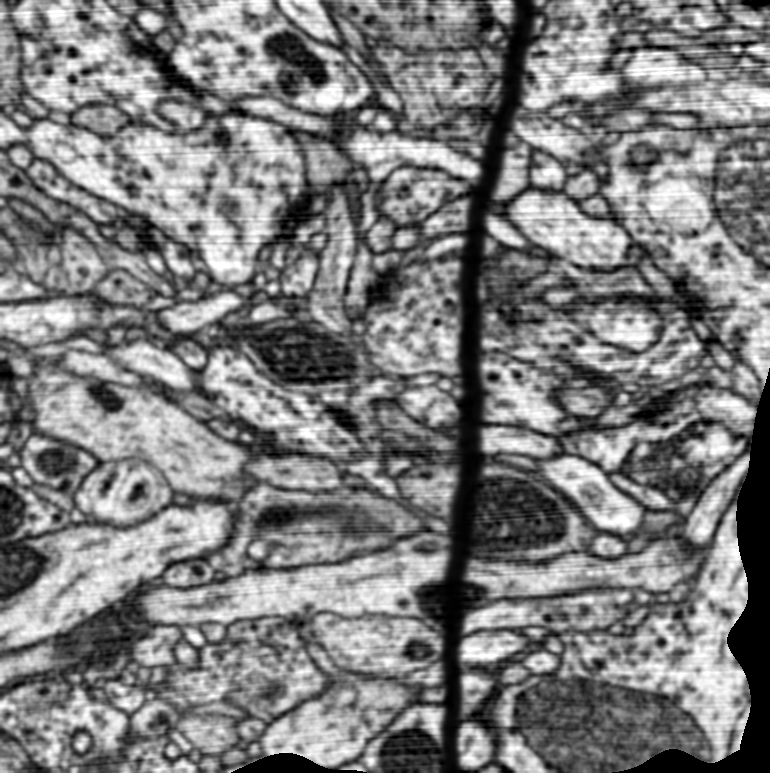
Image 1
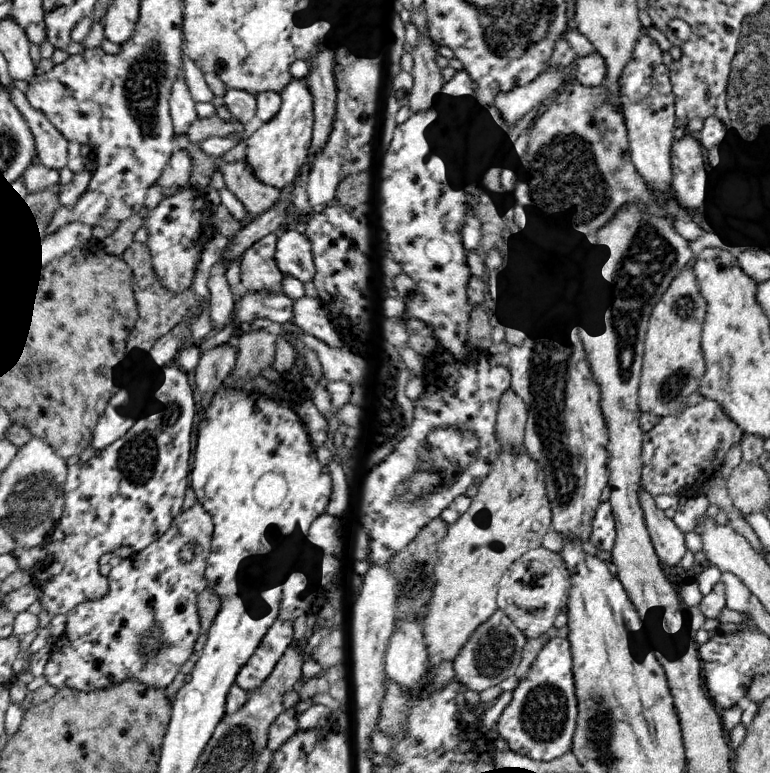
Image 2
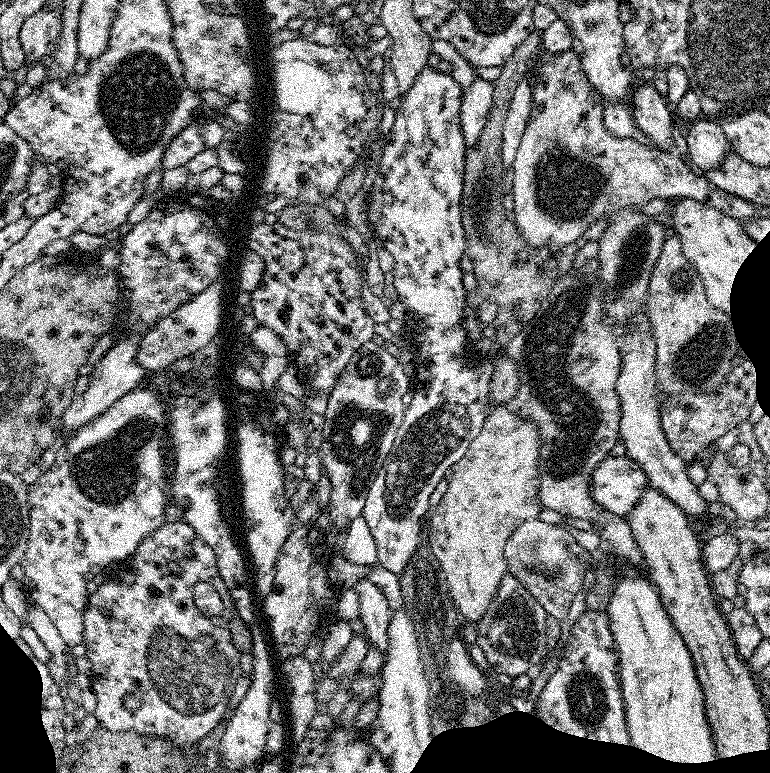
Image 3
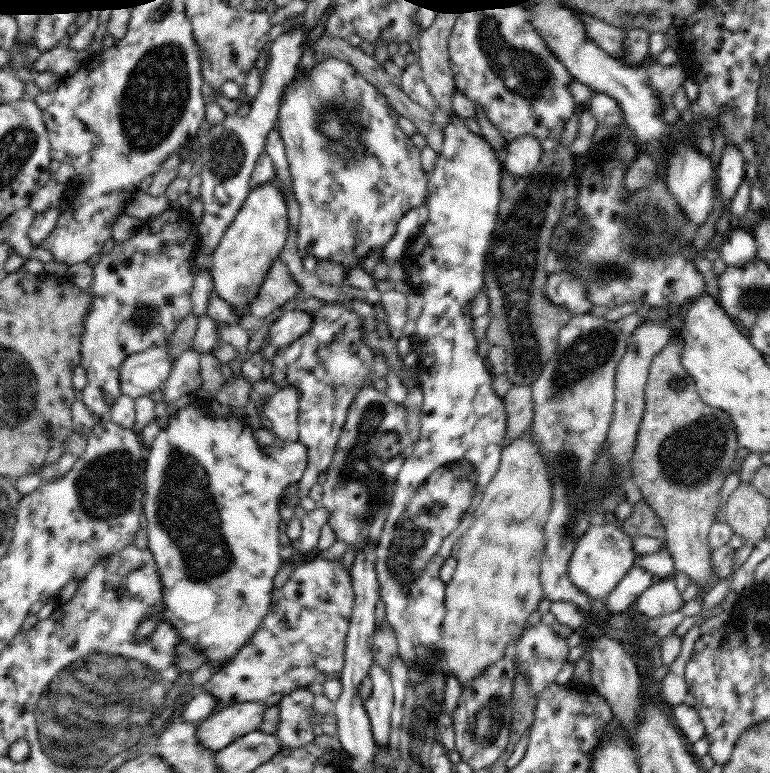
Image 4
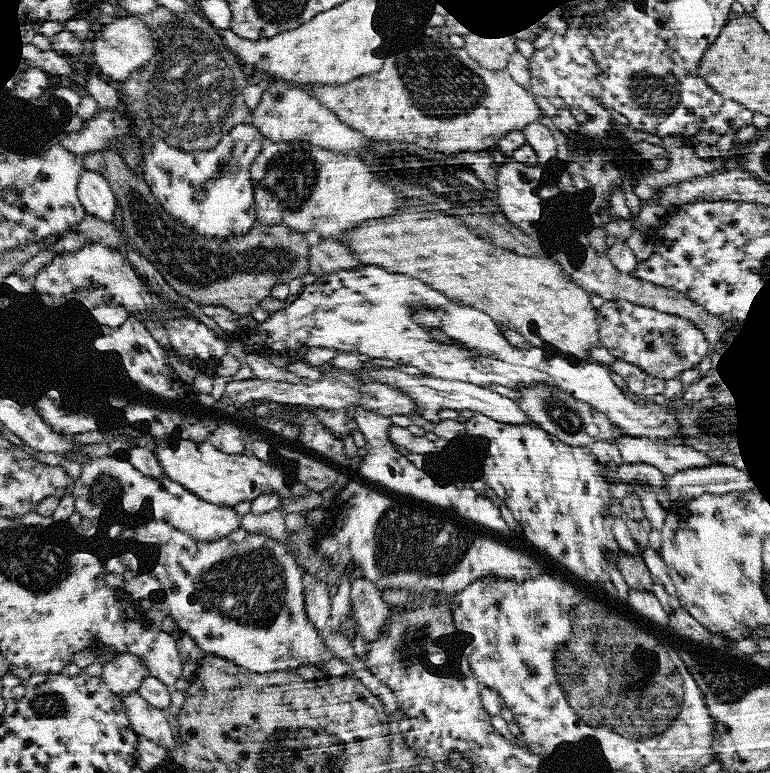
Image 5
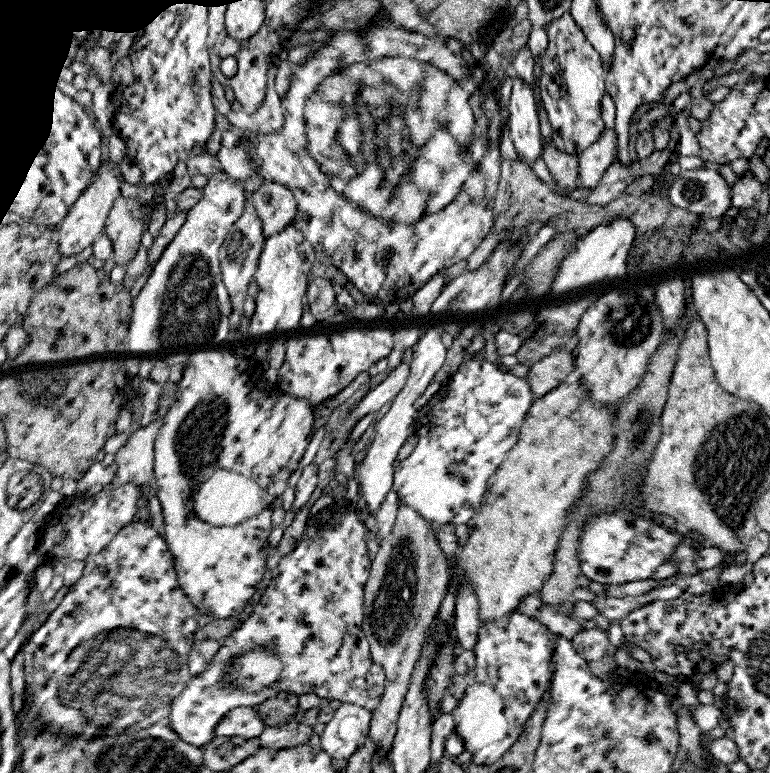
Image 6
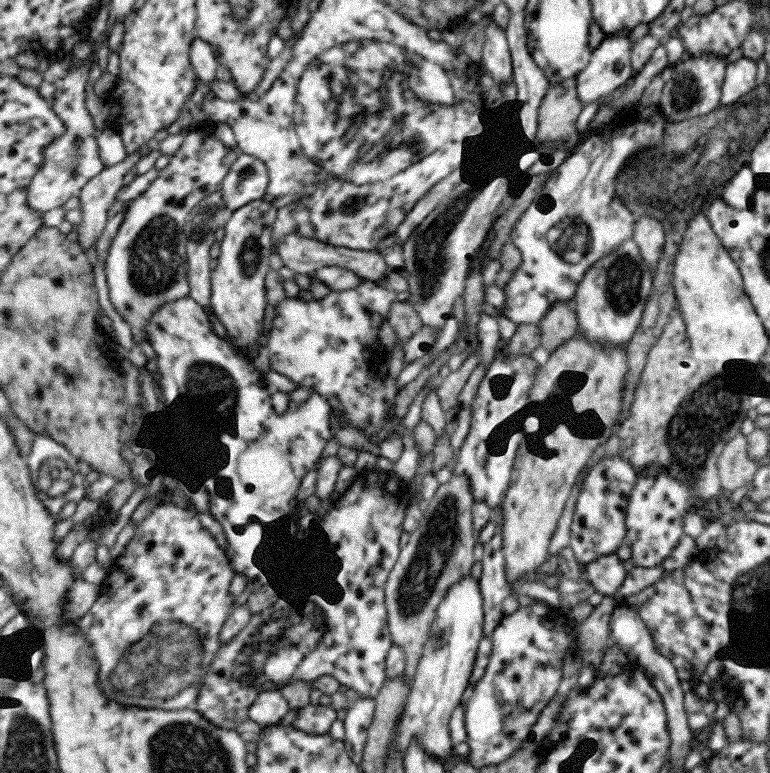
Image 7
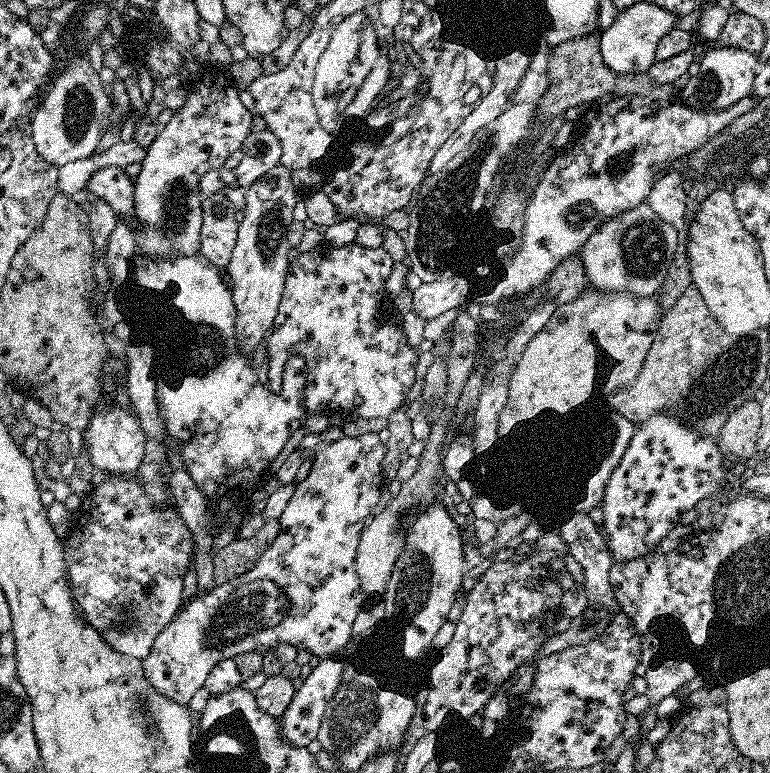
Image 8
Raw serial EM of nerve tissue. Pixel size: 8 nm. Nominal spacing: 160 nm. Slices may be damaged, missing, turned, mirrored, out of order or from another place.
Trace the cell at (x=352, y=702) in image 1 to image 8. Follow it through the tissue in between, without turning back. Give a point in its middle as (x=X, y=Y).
(x=727, y=267)

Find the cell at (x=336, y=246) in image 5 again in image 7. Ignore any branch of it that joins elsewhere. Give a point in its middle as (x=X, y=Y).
(x=559, y=325)

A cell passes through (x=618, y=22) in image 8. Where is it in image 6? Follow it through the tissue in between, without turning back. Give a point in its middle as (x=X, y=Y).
(x=593, y=162)

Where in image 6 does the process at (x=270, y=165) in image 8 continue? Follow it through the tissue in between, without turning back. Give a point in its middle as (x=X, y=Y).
(x=277, y=205)

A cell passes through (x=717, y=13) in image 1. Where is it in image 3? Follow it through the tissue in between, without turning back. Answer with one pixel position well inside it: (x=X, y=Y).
(x=40, y=36)

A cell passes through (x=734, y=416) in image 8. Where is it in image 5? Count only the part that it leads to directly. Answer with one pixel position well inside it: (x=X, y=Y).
(x=490, y=49)

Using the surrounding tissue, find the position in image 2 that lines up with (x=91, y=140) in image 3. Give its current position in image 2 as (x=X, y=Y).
(x=106, y=117)

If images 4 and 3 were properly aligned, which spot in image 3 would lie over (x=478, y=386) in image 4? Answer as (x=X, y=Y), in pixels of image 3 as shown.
(x=462, y=344)

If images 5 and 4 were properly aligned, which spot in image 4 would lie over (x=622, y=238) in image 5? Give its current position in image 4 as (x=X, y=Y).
(x=574, y=652)

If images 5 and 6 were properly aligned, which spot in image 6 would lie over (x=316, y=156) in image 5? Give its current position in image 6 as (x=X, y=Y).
(x=641, y=347)

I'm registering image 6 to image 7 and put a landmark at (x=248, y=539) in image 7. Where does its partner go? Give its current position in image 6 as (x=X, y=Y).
(x=211, y=568)

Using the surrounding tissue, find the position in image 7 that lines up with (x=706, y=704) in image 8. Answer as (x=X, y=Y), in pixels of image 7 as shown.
(x=743, y=724)

